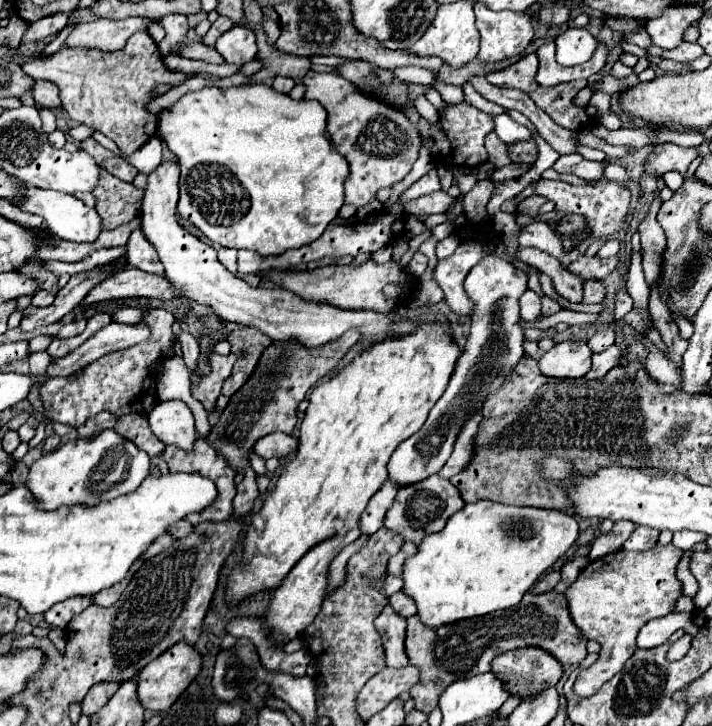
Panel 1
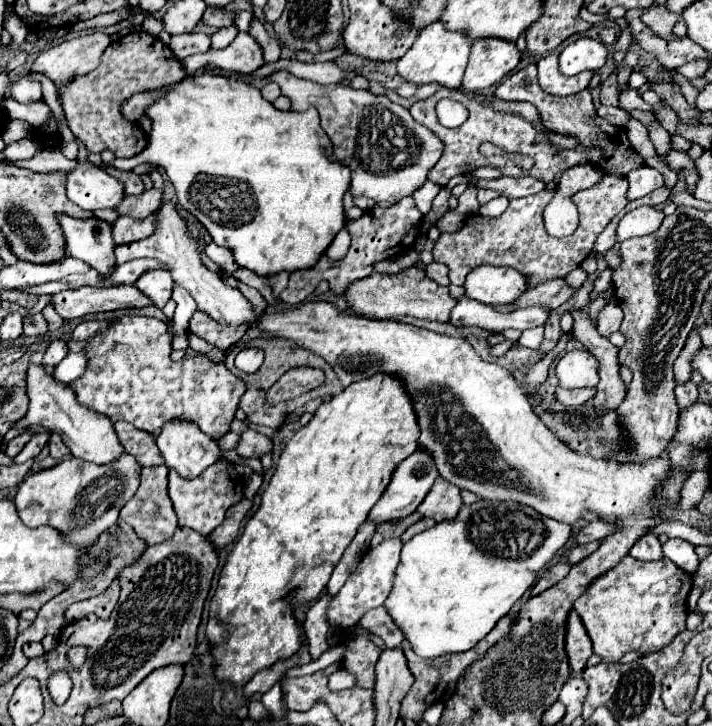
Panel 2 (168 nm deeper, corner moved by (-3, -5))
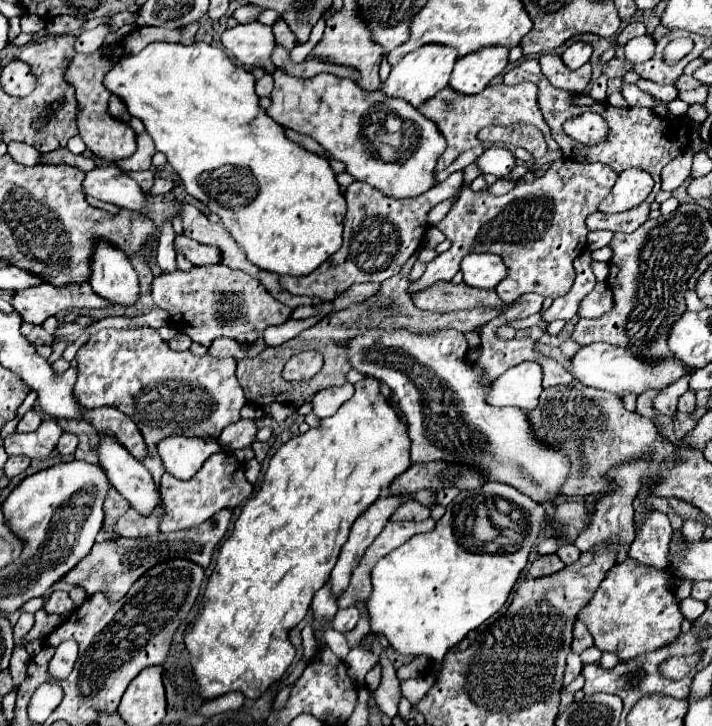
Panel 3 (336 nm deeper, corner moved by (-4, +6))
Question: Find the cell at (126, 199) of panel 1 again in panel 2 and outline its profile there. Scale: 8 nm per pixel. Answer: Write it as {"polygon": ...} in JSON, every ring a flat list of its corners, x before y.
{"polygon":[[146,190,140,196,124,196,124,200,116,206,116,212,120,216,132,216,132,218,144,218,158,210,162,202,162,190]]}

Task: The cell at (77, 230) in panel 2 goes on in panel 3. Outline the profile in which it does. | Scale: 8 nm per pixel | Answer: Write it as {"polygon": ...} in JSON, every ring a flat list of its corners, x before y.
{"polygon":[[109,241,95,245,91,261,91,287,113,305,131,307,139,301,139,279,127,255]]}

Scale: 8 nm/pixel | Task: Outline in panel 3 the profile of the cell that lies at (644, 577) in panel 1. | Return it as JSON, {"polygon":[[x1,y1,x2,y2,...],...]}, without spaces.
{"polygon":[[631,559,613,567,601,581,593,599,579,613,579,619,595,639,595,647,615,653,619,661,625,663,675,641,681,629,681,611,675,603,673,577,669,569,649,569]]}

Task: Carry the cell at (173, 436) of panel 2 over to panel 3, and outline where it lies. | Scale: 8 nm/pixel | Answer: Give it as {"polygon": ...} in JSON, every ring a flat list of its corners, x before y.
{"polygon":[[167,437,167,439,163,439,163,441,159,443,157,451,159,451,159,457,161,457,161,461,163,461,165,471,167,471,167,473,171,473,173,477,181,479,181,481,187,481,187,479,191,479,191,477,193,477,193,475,201,469,203,461,205,461,211,453,221,451,221,447,217,445,217,441,215,441,215,439,197,439,197,437,193,437,193,439,187,439,187,437]]}

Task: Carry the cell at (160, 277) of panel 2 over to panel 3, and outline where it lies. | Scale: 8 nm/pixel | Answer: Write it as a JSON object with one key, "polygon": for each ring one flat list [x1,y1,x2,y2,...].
{"polygon":[[227,265,191,267,189,271,173,271,153,281,153,301,171,317,171,325,187,333,191,341,209,347,219,337,233,337,249,331,263,331,271,325,281,325,291,317,291,309,277,303,267,289,245,271]]}

